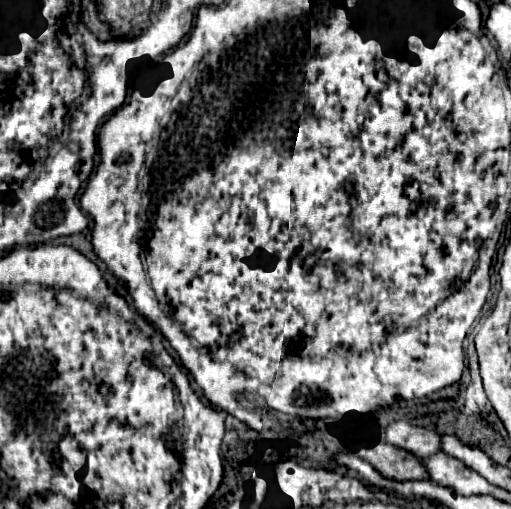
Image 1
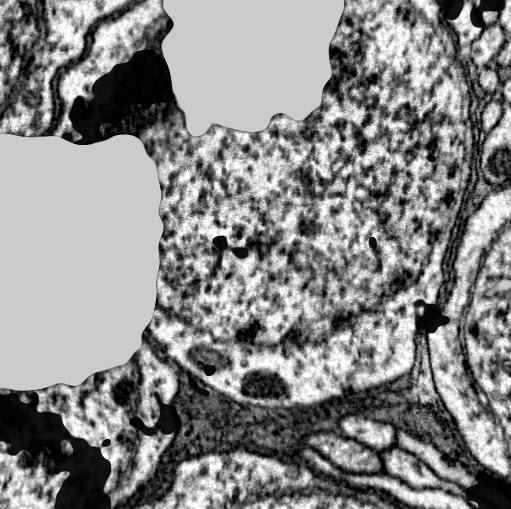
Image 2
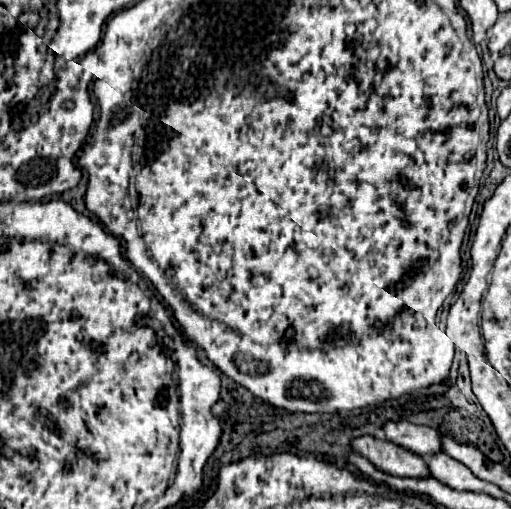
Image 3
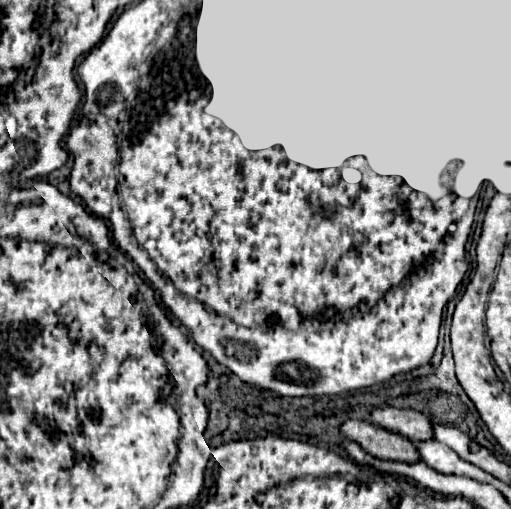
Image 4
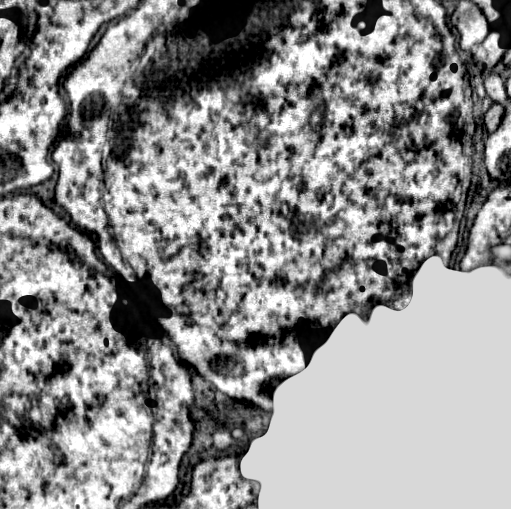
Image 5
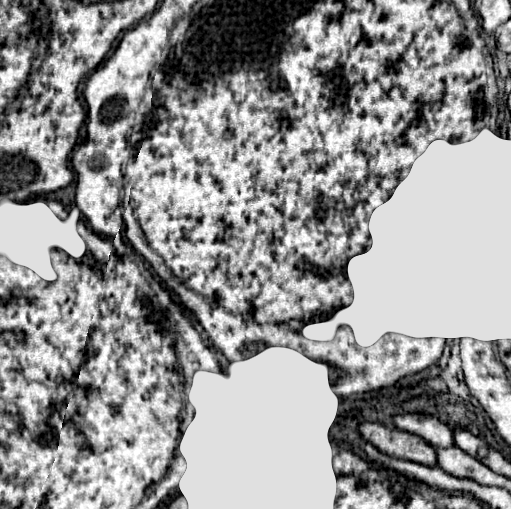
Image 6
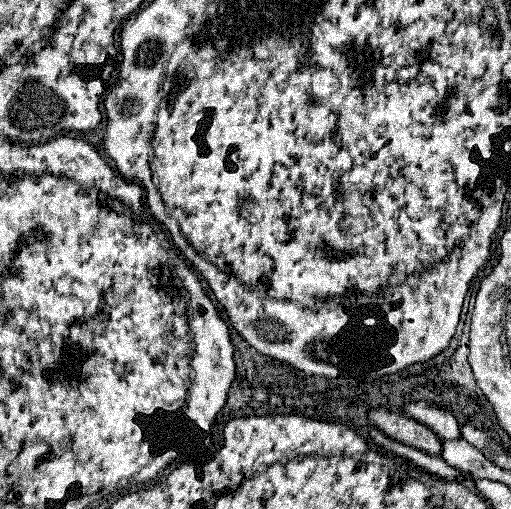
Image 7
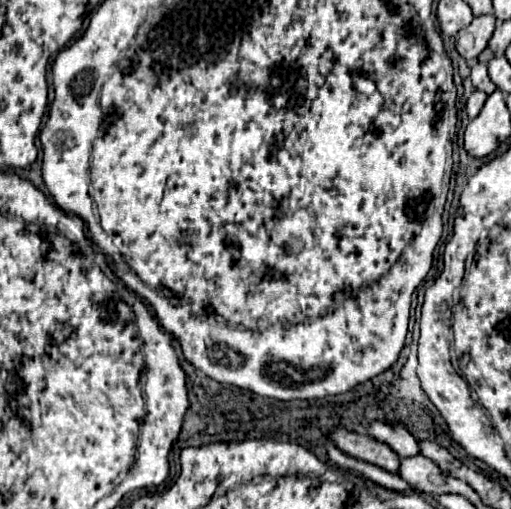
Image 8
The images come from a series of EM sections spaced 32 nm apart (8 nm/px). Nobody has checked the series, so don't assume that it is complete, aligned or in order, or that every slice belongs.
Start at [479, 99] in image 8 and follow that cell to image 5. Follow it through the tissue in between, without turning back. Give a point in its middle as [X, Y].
[494, 118]

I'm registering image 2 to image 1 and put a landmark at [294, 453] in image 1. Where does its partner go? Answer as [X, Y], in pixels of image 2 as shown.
[243, 442]

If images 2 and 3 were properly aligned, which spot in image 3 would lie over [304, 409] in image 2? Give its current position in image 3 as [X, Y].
[343, 413]

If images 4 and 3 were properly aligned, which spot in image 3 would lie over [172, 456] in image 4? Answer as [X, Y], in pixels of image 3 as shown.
[176, 454]

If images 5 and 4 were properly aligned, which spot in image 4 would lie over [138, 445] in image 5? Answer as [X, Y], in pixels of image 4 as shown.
[167, 450]

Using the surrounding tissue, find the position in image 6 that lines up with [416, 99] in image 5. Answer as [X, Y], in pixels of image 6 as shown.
[440, 82]

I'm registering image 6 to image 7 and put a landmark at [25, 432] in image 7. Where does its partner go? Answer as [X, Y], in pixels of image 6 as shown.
[18, 494]

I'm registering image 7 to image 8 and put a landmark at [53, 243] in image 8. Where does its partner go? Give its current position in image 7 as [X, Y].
[111, 208]

